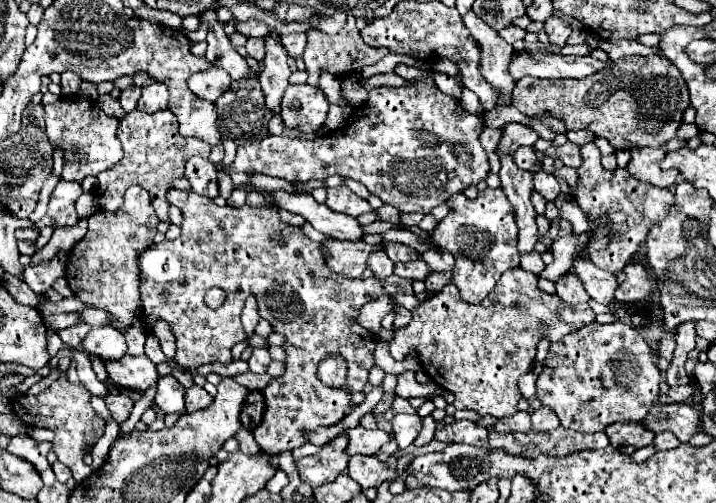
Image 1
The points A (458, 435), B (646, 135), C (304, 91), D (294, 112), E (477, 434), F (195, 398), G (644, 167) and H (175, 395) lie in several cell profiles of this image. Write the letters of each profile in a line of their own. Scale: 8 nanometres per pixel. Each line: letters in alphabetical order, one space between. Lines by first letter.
A E
B
C D
F
G
H

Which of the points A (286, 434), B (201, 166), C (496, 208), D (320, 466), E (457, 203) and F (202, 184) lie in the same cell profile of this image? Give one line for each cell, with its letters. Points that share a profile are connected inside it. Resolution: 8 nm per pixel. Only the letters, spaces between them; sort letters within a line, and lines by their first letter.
A
B F
C E
D

